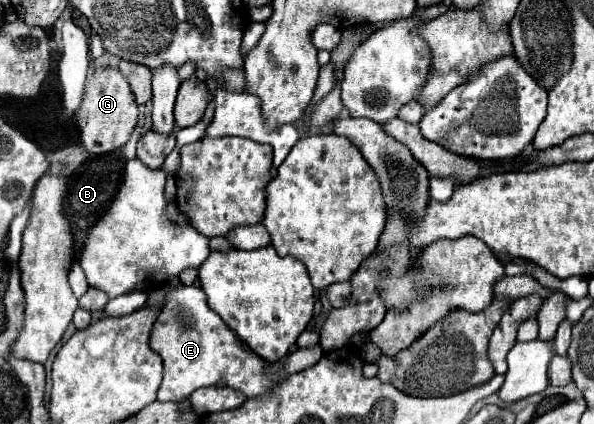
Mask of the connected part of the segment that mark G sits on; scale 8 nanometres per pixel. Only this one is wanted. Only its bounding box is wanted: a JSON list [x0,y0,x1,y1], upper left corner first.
[75,67,137,153]

